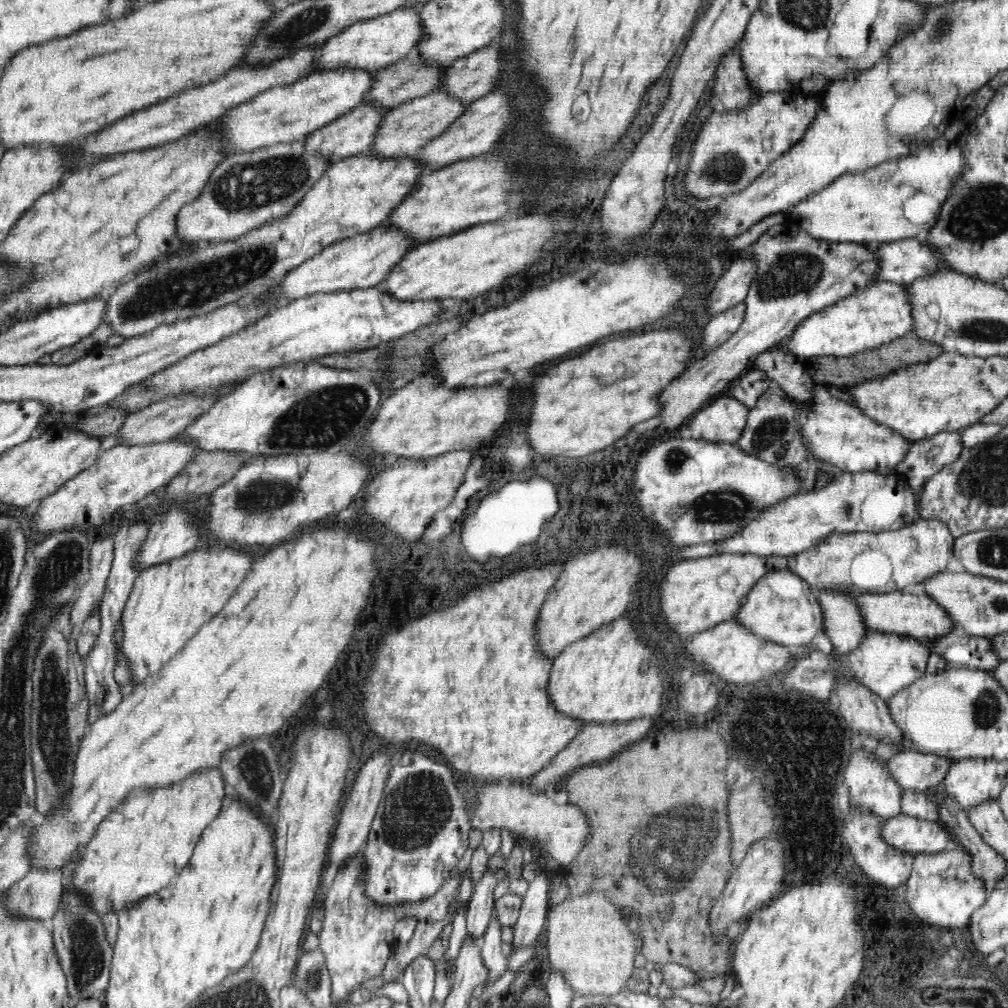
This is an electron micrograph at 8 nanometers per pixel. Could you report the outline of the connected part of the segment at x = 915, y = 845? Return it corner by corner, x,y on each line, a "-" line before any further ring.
902,813
884,821
879,836
891,848
913,855
939,853
956,845
950,841
950,833
946,833
938,821
918,819

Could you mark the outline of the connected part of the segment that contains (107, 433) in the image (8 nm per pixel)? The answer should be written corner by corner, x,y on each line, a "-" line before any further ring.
98,405
90,407
85,413
80,413
75,428
88,435
96,435
102,439
100,450
106,450
118,445
118,430
129,415
122,407

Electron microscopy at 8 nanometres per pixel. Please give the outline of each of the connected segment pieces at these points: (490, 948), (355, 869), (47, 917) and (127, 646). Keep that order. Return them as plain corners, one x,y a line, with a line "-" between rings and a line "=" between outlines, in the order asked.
492,913
488,926
484,931
483,937
481,938
480,952
482,959
484,959
484,965
488,967
488,978
484,982
486,985
491,981
493,982
502,974
506,973
506,962
507,958
507,947
502,943
500,935
502,934
502,925
496,917
496,913
=
362,852
352,858
328,887
324,900
324,920
319,932
319,948
325,956
325,961
331,976
331,1000
332,1005
338,1005
344,1001
348,992
352,992
356,986
369,978
381,976
385,964
391,953
396,948
396,942
392,929
394,924
404,916
421,918
424,920
439,921
448,914
448,908
455,899
461,883
456,875
450,876
445,884
438,889
428,900
420,904
402,904
398,910
387,910
383,906
375,906
363,896
363,878
365,877
365,861
=
30,870
5,892
1,910
7,918
51,921
64,896
62,870
=
201,545
192,552
184,554
182,558
169,562
168,565
144,569
138,573
132,593
121,614
121,636
118,644
121,658
128,667
131,686
140,685
146,678
158,672
162,666
165,666
165,662
184,648
186,642
198,632
202,625
208,623
224,608
230,596
234,596
234,592
246,578
252,561
250,554
240,554
240,552
236,554
234,549
207,550
206,546

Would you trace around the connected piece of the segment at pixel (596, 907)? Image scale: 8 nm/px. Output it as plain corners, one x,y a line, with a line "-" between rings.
599,892
571,895
551,905
547,919
546,942
550,970
555,974
559,972
580,1000
615,995
626,989
628,979
635,969
637,940
628,923
624,922
622,913
614,909
606,896

